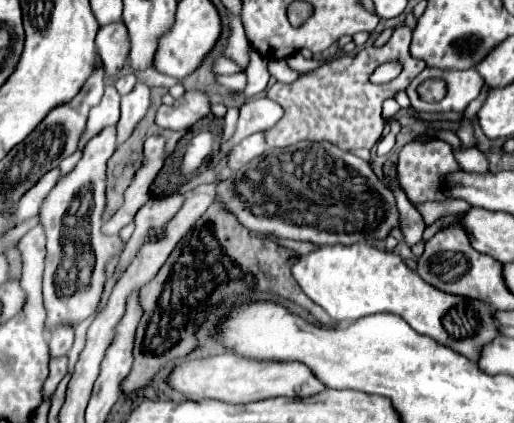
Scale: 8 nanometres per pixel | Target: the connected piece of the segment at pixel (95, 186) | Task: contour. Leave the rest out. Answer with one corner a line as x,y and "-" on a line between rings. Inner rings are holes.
107,126
101,130
101,134
91,138
79,164
57,182
41,206
39,222
43,224
47,236
47,260
43,276
47,332
55,330
55,326
61,326
63,322
77,326
95,312
103,292
105,264
125,246
119,236
107,238
101,234
101,216
105,210
105,164
115,148
115,126

